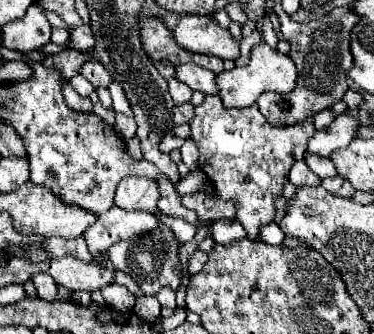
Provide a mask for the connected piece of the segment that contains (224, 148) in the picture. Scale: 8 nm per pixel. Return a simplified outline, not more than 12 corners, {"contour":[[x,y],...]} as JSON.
{"contour":[[256,104],[194,108],[190,138],[250,240],[274,220],[312,118],[268,124]]}

